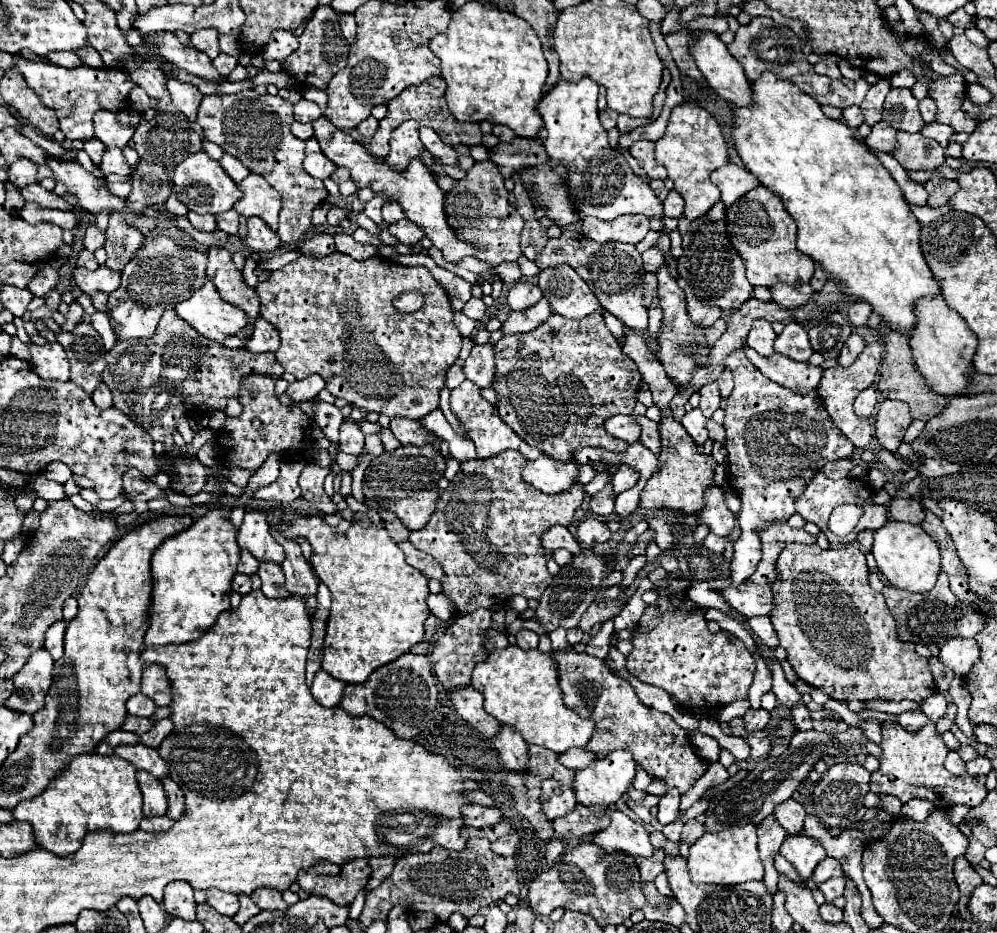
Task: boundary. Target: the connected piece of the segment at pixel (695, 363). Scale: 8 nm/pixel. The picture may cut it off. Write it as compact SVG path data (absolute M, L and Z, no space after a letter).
M662 267L658 271L658 299L662 303L662 311L664 311L664 319L662 319L662 327L660 333L656 337L656 345L654 351L658 353L658 361L662 363L668 379L676 385L676 387L688 387L694 369L708 365L708 355L710 355L710 347L704 341L704 327L696 325L690 317L688 317L688 309L686 309L686 295L684 291L678 287L678 283L670 277L668 269Z

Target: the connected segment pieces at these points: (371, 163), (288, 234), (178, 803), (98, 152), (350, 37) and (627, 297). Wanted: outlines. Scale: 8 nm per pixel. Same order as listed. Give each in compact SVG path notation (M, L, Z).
M318 117L312 125L314 125L314 137L320 143L322 153L334 165L350 169L352 181L356 183L358 189L372 187L374 195L382 195L386 203L396 201L402 207L406 219L420 225L420 229L424 229L424 235L434 243L434 247L438 247L442 251L446 261L458 261L458 259L462 259L466 255L476 255L476 245L458 239L456 233L452 231L452 227L448 225L446 213L444 213L444 191L434 183L432 173L428 171L428 167L422 161L410 161L408 169L396 171L384 159L378 159L378 157L370 155L346 131L334 129L334 125L326 117Z
M246 89L236 95L206 95L200 103L196 119L208 141L240 159L252 173L262 175L280 193L282 209L276 233L282 243L300 241L312 225L312 209L328 197L324 183L310 177L302 169L304 141L294 137L290 131L294 121L292 109L294 105L280 95L258 95L254 89Z
M164 777L162 785L164 785L164 791L166 791L166 799L168 799L168 813L166 813L166 817L176 821L180 817L180 813L184 813L182 789L170 777Z
M88 139L88 141L84 141L84 151L90 155L90 159L92 159L92 163L98 167L100 165L100 161L102 161L102 155L104 155L104 143L102 141L98 141L98 139Z
M342 15L340 17L340 29L342 29L348 45L354 45L354 41L356 41L356 21L354 21L354 15Z
M562 231L558 239L550 239L542 253L536 257L536 265L540 269L556 267L560 263L570 265L592 289L600 305L612 313L616 319L620 319L626 327L644 331L648 327L648 311L644 307L642 299L642 259L634 245L630 243L596 243L588 237L584 237L578 231Z

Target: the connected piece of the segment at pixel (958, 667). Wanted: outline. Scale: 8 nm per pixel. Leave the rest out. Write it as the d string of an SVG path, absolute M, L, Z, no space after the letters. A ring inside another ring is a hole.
M952 637L948 639L938 653L938 659L942 665L954 671L954 675L964 677L974 661L980 657L980 647L976 645L974 639L962 639L962 637Z

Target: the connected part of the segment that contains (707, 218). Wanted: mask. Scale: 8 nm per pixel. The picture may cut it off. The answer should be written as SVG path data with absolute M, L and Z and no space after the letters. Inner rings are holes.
M718 201L706 215L692 221L690 231L682 237L684 255L678 259L678 273L684 281L690 283L692 291L722 311L738 309L752 295L752 285L744 275L744 261L734 251L726 235L726 205Z

